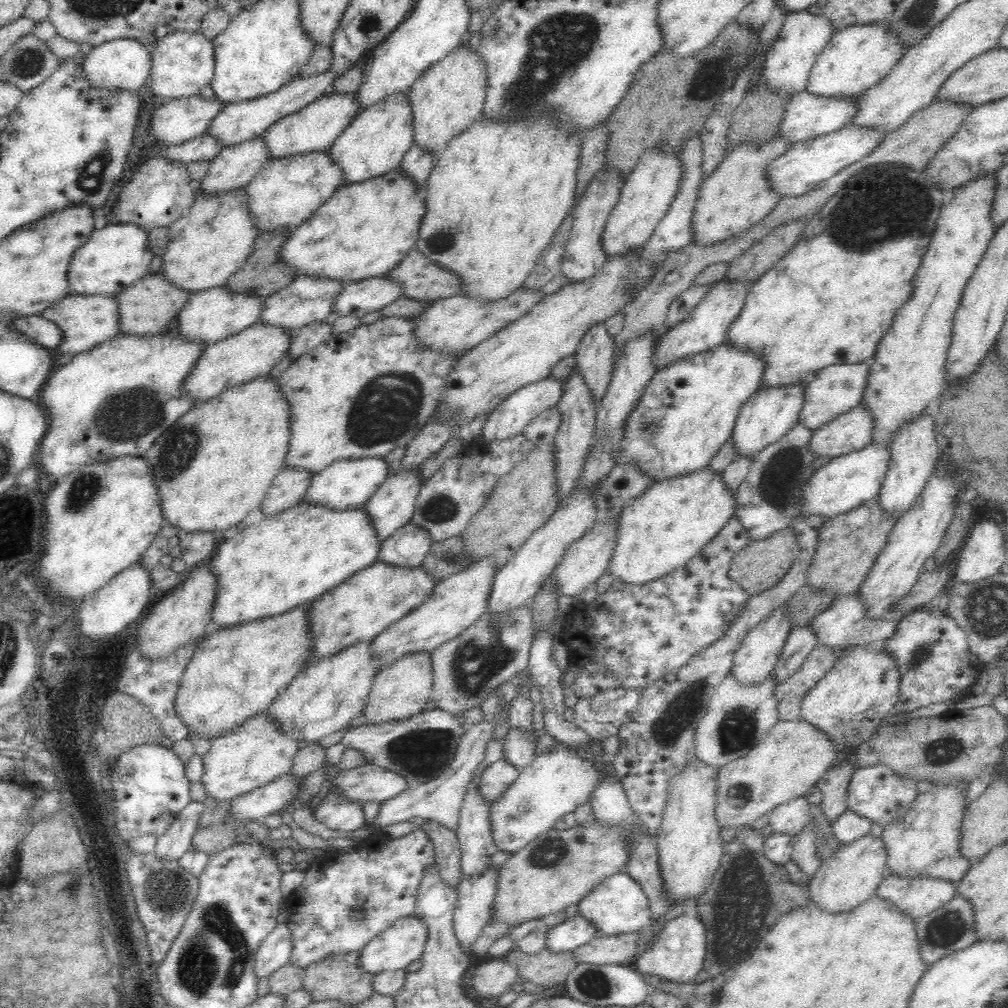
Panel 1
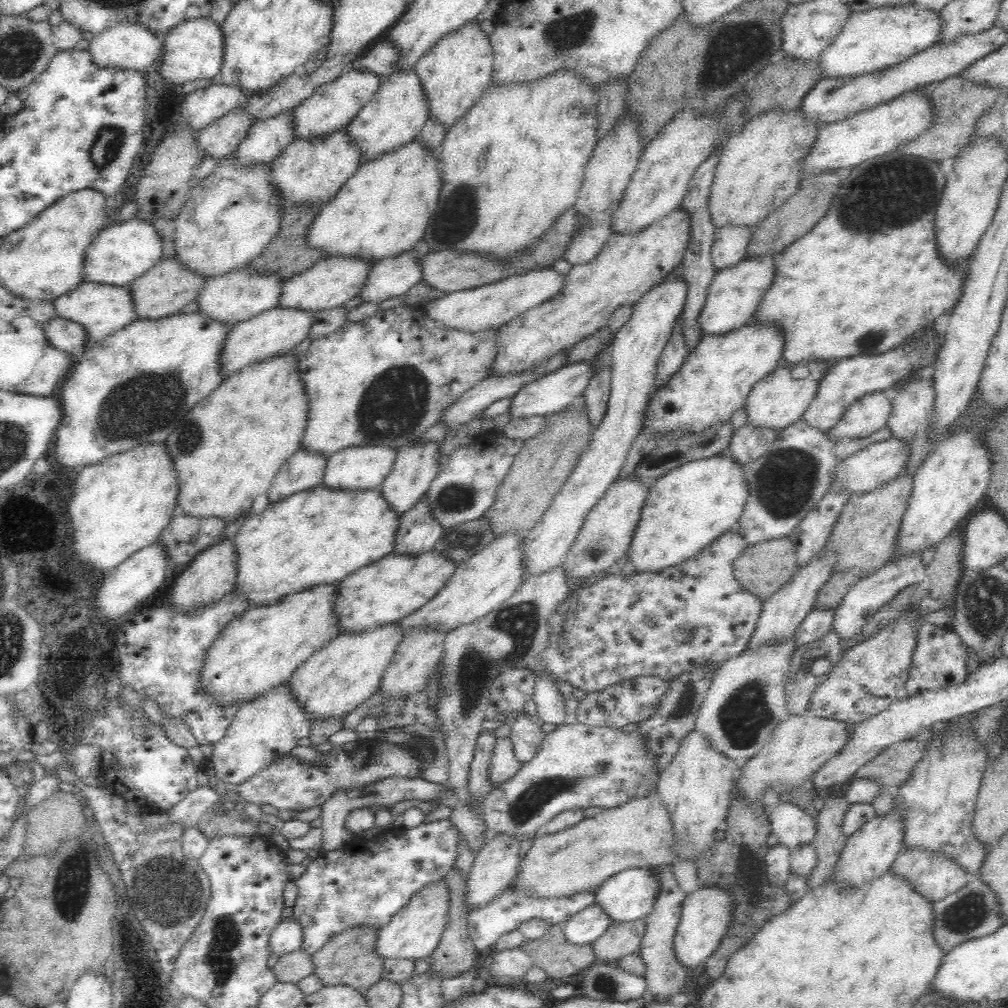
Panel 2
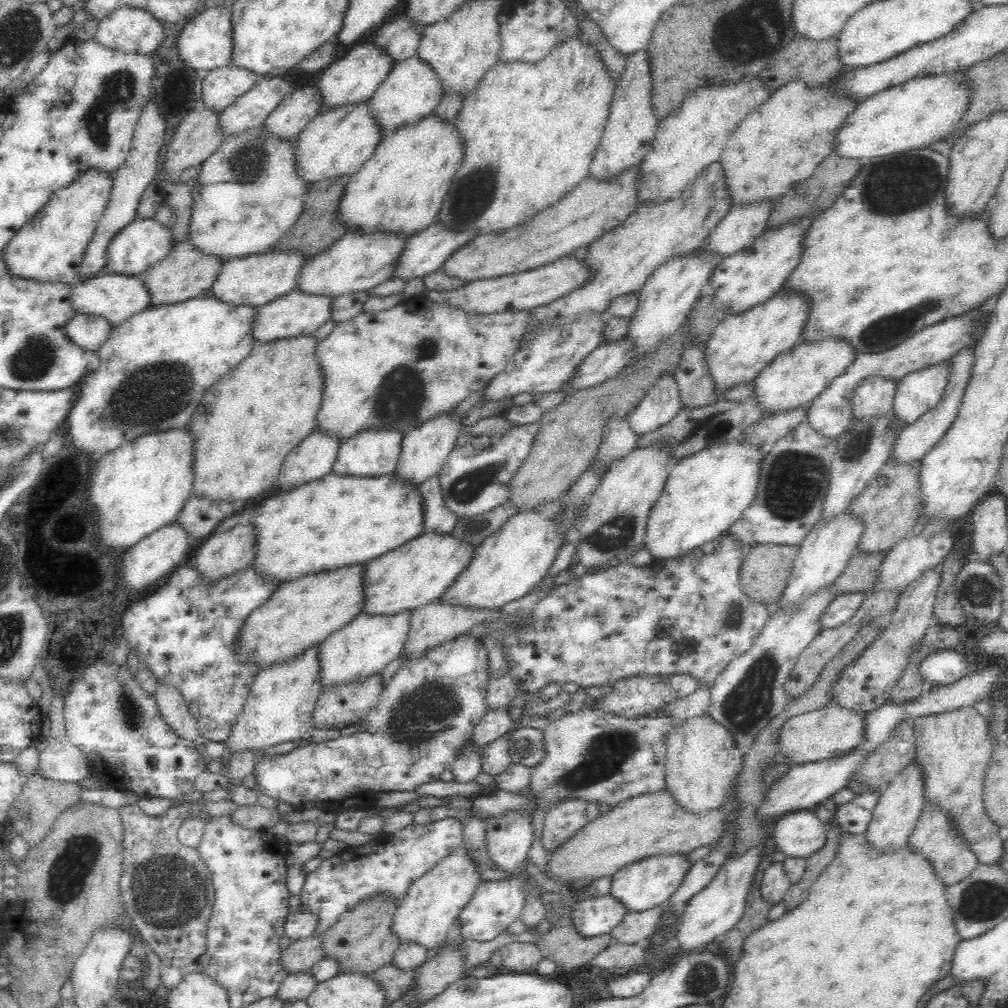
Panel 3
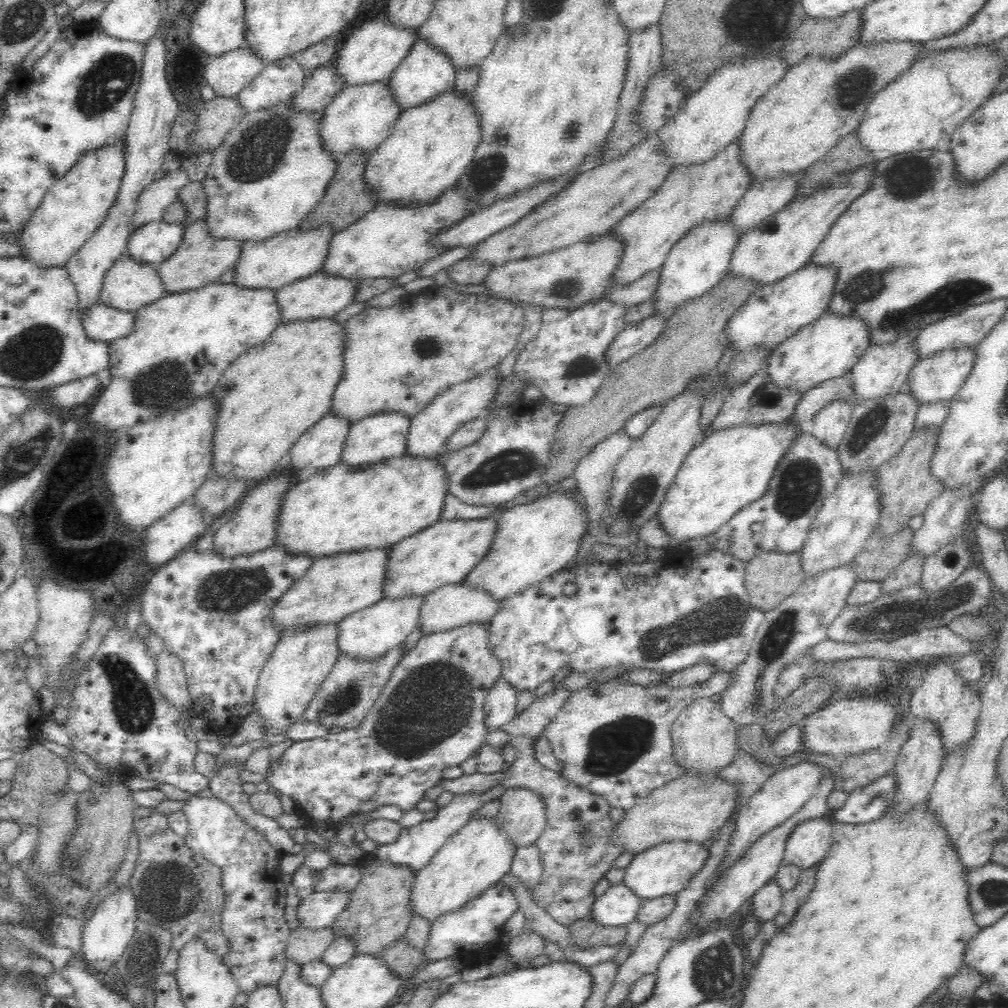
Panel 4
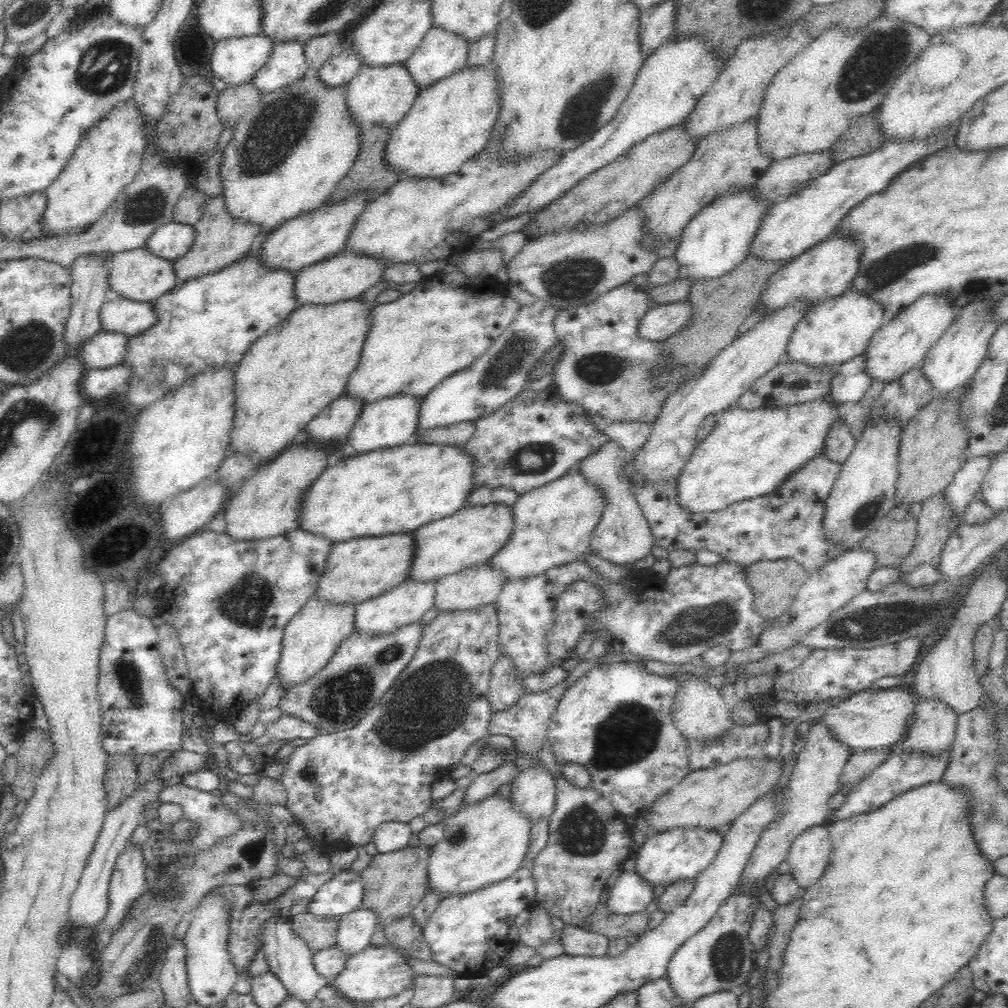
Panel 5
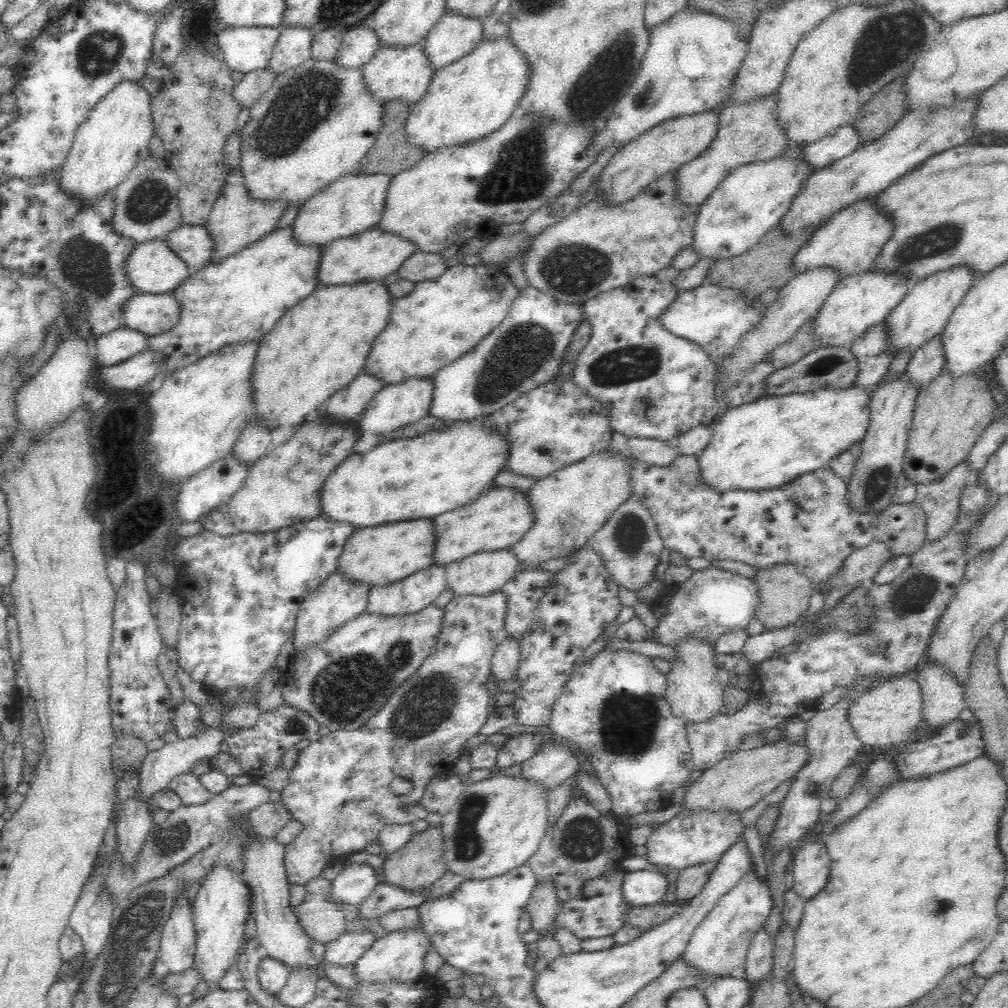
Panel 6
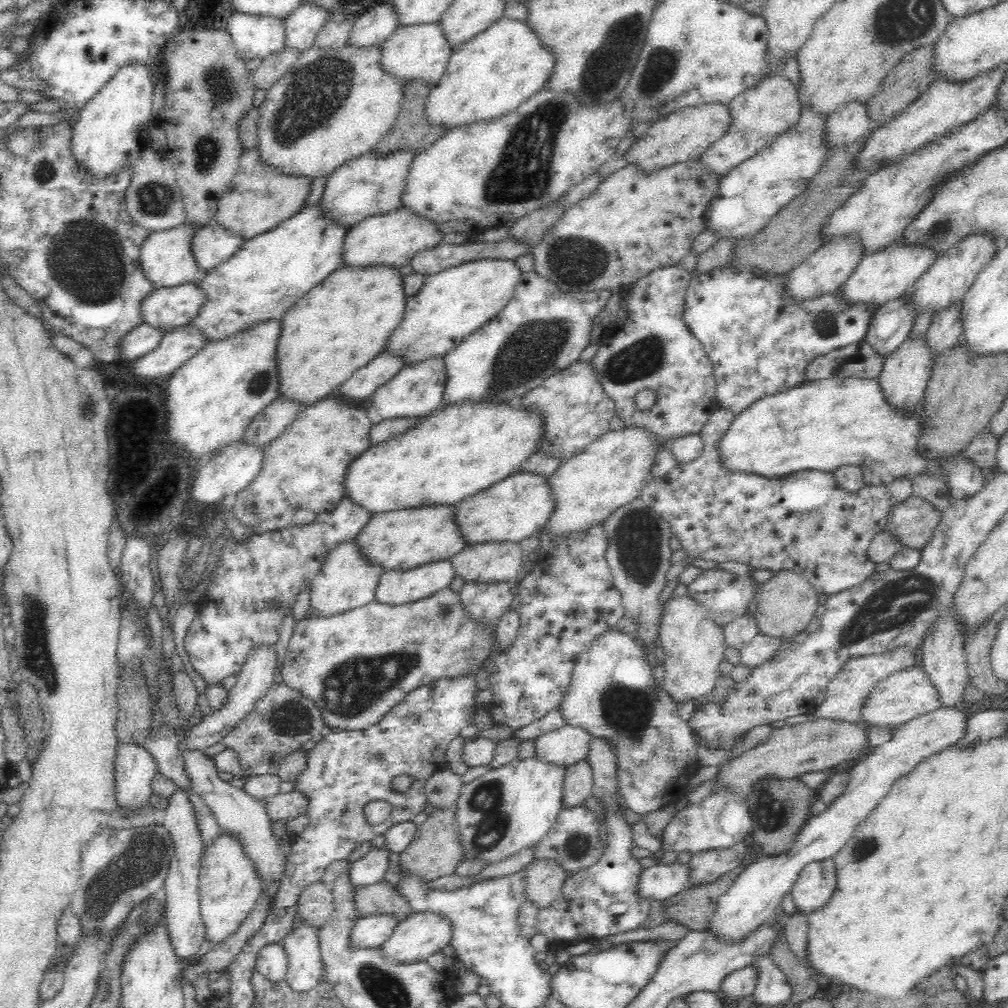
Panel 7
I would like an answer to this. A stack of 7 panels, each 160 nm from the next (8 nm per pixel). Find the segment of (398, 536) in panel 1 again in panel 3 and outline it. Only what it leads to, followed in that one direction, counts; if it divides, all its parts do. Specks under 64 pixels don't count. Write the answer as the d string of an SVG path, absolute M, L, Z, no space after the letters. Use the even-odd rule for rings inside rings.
M434 473L420 484L420 491L424 497L424 533L451 532L460 518L456 511L450 510L444 501L440 488L439 473Z

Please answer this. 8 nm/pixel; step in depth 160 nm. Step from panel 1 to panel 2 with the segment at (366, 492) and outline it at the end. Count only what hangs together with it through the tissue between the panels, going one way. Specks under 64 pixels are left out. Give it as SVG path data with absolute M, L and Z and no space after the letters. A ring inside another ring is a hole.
M352 445L348 448L341 448L328 457L322 484L344 489L352 487L356 489L378 488L390 474L396 460L396 454L397 447L392 445Z

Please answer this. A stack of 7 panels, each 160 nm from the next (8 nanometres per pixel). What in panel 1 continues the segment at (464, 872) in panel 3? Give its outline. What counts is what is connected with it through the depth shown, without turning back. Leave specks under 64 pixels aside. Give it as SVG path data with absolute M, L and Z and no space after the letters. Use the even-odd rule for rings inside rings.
M416 911L400 917L392 926L385 928L362 949L360 963L364 969L376 974L383 970L404 969L414 960L420 960L428 942L428 923L416 915Z

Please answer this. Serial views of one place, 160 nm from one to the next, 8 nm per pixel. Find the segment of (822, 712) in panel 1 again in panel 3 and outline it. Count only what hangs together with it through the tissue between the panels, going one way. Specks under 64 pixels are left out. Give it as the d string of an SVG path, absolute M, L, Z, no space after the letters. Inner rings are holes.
M932 565L905 586L896 604L896 610L883 632L865 648L856 662L844 668L844 672L840 674L840 680L834 684L834 705L868 714L887 702L889 690L909 663L910 658L907 656L911 646L924 636L929 627L929 620L934 616L933 603L942 582L942 574L944 574L942 567Z

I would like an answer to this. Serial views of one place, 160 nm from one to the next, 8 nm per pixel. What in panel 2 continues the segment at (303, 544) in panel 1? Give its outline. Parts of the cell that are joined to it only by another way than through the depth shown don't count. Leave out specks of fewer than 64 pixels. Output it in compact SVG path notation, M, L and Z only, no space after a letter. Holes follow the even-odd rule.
M316 485L271 502L260 514L244 515L234 536L238 549L238 578L236 587L250 599L250 606L279 601L282 595L298 592L315 584L342 581L359 568L394 553L396 534L400 530L400 516L378 488L332 488Z

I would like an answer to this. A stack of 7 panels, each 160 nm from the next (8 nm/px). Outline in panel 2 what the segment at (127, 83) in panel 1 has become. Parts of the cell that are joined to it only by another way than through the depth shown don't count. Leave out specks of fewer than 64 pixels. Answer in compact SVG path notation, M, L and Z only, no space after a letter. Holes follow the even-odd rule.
M116 22L112 28L96 33L89 44L90 55L98 65L118 65L118 67L148 70L148 64L154 62L164 52L163 43L141 22Z

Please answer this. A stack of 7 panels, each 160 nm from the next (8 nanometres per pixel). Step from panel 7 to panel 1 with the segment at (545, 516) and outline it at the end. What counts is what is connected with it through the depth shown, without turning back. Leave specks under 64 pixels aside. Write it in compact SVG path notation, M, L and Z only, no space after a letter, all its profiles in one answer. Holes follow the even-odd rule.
M378 560L355 572L342 584L312 601L310 623L316 646L310 661L331 655L358 641L375 638L393 622L418 608L434 592L438 583L436 577L422 565L406 567Z

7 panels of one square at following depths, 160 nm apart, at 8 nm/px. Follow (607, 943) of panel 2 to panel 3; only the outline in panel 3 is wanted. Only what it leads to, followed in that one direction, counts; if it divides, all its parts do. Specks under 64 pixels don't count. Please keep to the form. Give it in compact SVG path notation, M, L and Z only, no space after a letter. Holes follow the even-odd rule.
M656 905L644 910L628 911L624 920L610 932L612 933L612 940L624 944L634 944L648 939L658 928L666 910L665 905Z

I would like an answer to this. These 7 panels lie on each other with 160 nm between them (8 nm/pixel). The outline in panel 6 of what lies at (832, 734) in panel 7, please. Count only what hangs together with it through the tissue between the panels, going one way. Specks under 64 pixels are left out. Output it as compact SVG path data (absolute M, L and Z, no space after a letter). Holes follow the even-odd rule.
M787 735L782 736L774 744L764 744L758 748L752 748L748 751L734 751L714 764L711 768L702 772L702 776L687 789L683 798L684 808L686 809L736 809L743 811L754 806L764 796L770 794L780 783L796 778L796 776L809 764L811 748L807 744L806 737L804 740L791 740Z

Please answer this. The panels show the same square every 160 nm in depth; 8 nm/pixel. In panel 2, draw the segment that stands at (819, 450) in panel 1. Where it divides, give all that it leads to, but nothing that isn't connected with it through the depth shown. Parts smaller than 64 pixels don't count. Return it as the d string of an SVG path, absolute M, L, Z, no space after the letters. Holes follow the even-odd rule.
M872 391L864 393L845 410L842 420L828 430L830 439L866 438L887 425L891 411L891 392Z

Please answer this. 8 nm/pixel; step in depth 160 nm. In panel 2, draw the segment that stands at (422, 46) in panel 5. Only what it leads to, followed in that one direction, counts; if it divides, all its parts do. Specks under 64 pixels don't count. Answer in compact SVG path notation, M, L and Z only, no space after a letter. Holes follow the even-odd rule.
M414 68L400 69L385 76L372 100L369 100L348 124L352 139L358 141L363 160L375 157L421 134L430 117L430 101L422 79Z

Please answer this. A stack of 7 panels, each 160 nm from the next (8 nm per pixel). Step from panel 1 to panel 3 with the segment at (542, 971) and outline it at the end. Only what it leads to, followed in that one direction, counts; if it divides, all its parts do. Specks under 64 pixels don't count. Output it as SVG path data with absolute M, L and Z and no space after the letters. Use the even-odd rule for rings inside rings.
M570 924L548 927L541 932L536 945L544 958L556 964L559 974L568 975L572 970L584 969L591 958L612 942L612 933L588 936L580 933L576 925Z

